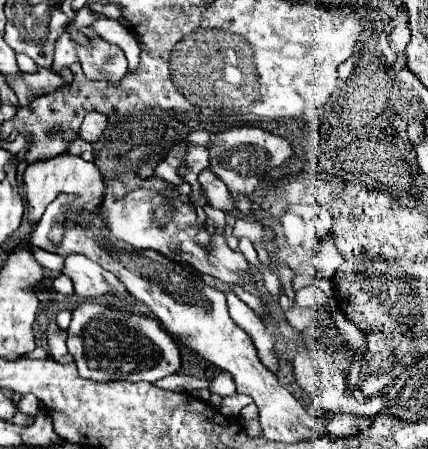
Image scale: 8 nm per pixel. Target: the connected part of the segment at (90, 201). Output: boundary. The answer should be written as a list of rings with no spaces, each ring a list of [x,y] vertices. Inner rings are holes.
[[[60,153],[50,159],[42,159],[36,163],[30,163],[24,171],[24,193],[26,193],[26,203],[28,203],[28,219],[32,225],[40,219],[44,213],[46,205],[56,199],[58,193],[74,193],[78,201],[74,207],[86,207],[86,209],[96,209],[102,199],[104,199],[104,185],[100,181],[100,173],[94,163],[84,161],[78,155],[70,153]]]

